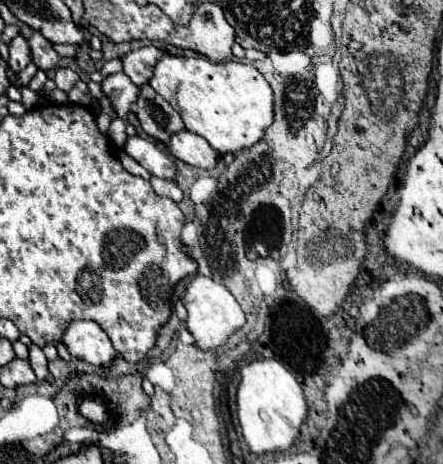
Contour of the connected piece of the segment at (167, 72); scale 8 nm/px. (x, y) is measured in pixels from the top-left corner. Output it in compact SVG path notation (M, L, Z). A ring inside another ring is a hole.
M166 54L154 66L154 78L148 84L182 116L188 132L204 136L220 154L236 154L254 146L274 122L272 88L252 64Z

